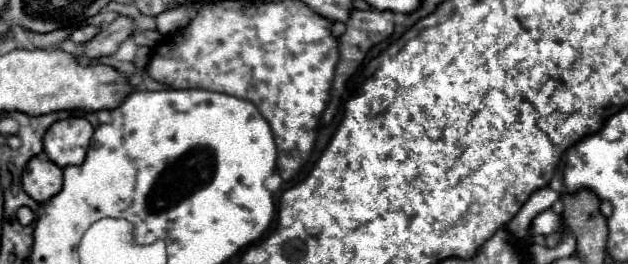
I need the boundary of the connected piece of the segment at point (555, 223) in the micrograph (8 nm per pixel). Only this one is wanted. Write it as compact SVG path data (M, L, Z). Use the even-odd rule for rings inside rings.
M545 210L541 214L537 214L531 222L531 228L529 228L529 236L533 234L551 234L551 232L559 232L559 224L561 224L561 218L559 214L555 214L553 210Z

